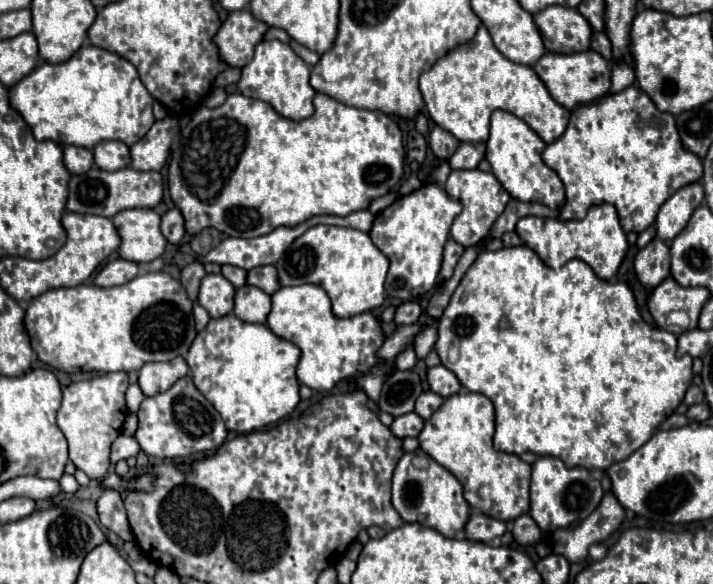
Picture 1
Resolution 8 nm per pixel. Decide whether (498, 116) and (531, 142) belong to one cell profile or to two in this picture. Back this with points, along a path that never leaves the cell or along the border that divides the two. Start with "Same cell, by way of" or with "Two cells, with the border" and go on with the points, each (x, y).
Same cell, by way of (533, 140)

